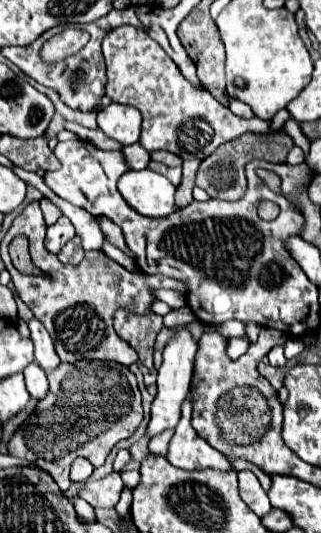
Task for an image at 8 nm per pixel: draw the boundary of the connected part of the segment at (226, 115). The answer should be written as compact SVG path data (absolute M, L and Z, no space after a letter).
M118 26L118 28L110 30L102 40L102 52L104 52L106 68L108 68L106 96L110 96L112 102L130 104L142 112L144 122L142 122L140 144L148 152L168 150L172 154L178 154L182 160L194 160L194 158L204 160L224 142L230 142L230 140L234 140L246 132L268 132L270 130L266 120L260 120L256 116L250 120L238 118L230 112L230 108L224 108L218 100L214 100L208 90L192 88L184 80L184 76L178 72L178 66L174 66L174 62L170 62L168 54L142 28Z

